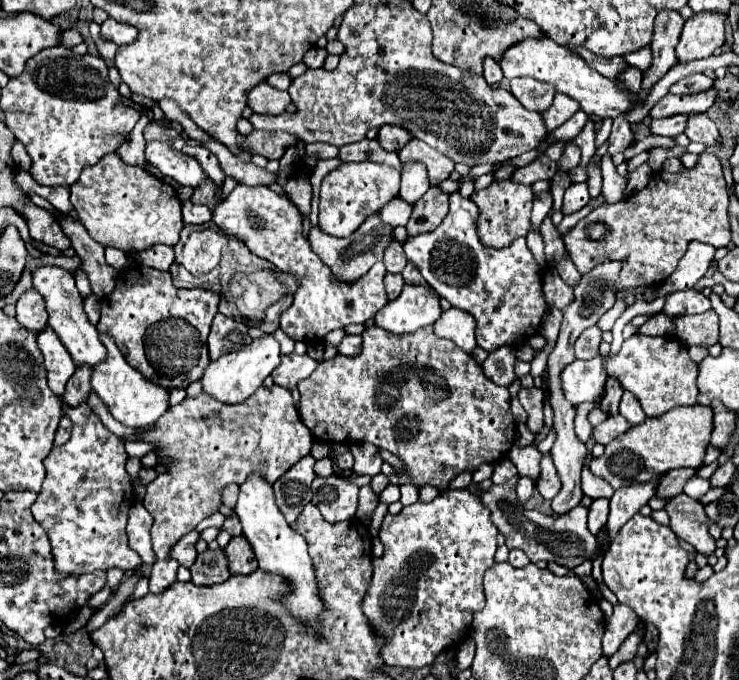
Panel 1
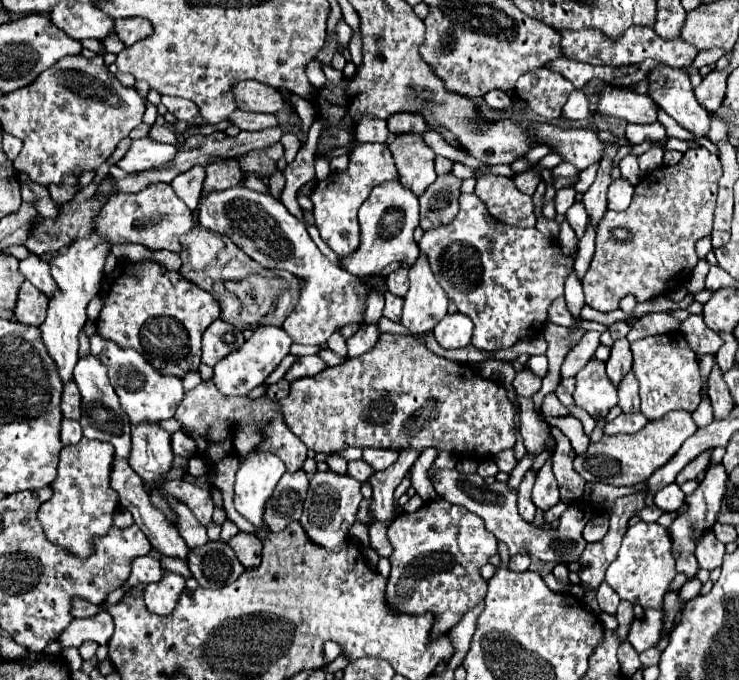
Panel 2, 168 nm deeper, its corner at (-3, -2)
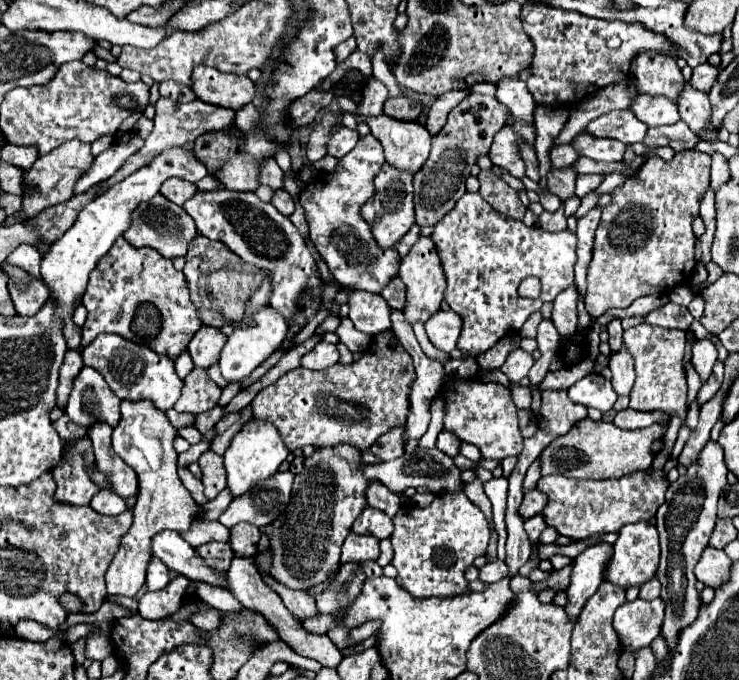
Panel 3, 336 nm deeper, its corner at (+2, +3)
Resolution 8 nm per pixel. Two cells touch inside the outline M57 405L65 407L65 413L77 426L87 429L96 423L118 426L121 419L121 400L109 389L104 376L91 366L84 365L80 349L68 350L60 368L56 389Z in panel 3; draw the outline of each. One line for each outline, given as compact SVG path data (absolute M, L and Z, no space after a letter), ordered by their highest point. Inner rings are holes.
M70 349L66 352L60 368L58 388L56 389L58 406L67 406L68 397L73 388L73 380L83 366L85 365L81 357L80 349Z
M85 365L73 380L65 413L85 429L96 423L116 427L121 419L121 400L109 389L98 370Z

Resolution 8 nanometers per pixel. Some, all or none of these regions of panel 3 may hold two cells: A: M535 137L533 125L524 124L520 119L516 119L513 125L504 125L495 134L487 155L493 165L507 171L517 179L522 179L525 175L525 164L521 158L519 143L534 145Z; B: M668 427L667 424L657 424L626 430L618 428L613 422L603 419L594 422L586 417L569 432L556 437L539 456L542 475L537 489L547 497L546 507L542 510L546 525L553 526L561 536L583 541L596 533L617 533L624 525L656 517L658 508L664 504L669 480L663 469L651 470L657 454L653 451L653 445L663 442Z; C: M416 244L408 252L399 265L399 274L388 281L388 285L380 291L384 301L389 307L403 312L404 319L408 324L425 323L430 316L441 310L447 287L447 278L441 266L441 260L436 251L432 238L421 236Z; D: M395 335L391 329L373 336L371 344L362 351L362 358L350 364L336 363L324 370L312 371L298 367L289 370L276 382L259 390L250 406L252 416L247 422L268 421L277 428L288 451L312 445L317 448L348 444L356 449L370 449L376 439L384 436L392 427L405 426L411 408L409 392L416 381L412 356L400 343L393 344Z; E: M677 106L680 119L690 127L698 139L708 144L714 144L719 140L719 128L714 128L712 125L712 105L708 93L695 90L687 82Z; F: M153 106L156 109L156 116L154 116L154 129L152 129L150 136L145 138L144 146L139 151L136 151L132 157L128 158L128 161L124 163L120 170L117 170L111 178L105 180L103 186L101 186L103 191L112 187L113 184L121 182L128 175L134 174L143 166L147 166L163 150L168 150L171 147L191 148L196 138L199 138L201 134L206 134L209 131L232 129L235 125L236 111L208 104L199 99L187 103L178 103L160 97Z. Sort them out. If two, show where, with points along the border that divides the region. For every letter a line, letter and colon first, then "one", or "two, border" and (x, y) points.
A: one
B: two, border (650, 469), (639, 470), (622, 477), (608, 479), (577, 479), (561, 474), (541, 476)
C: two, border (398, 275), (405, 288), (402, 310)
D: one
E: one
F: one

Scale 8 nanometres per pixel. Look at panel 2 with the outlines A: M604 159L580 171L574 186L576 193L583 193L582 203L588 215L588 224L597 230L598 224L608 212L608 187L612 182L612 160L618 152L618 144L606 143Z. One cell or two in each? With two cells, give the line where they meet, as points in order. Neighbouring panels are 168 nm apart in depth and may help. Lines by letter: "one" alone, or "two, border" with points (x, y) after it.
A: two, border (600, 163), (594, 179), (584, 194)

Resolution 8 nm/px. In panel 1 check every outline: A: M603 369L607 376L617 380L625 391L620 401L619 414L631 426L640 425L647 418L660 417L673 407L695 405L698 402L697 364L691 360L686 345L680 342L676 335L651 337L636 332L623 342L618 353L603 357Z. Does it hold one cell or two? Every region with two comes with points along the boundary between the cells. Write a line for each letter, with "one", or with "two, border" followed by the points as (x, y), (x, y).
A: two, border (625, 392), (628, 391), (637, 400), (647, 417)

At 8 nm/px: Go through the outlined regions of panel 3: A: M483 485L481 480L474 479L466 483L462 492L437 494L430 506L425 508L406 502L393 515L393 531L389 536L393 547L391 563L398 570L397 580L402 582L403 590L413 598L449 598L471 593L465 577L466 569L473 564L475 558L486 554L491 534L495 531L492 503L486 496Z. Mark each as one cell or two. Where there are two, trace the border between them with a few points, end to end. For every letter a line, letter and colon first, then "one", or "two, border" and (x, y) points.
A: two, border (464, 491), (465, 495), (483, 514), (487, 522), (487, 528), (491, 533)

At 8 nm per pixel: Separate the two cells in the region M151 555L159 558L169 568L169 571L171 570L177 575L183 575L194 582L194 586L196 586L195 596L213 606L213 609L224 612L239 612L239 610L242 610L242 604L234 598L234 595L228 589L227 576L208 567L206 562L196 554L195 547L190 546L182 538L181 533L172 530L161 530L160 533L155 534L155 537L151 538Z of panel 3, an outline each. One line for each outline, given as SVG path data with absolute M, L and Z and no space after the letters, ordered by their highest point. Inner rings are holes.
M161 530L155 534L151 538L151 555L159 558L169 571L183 575L191 582L202 581L228 589L227 576L208 567L196 554L195 547L182 538L181 533Z
M202 581L194 582L198 598L207 602L213 609L224 612L239 612L242 610L242 604L234 598L230 589L224 589L222 586L208 585Z

